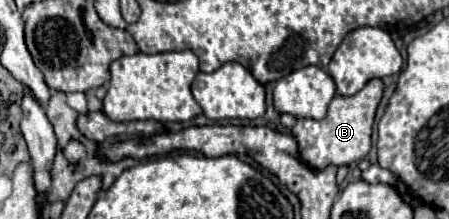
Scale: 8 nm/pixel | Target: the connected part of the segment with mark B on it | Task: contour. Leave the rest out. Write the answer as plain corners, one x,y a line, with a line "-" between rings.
370,79
364,89
360,89
356,95
344,97
336,95
330,101
328,113
324,119
298,119
292,127
292,135
298,141
300,155
310,167
326,167
326,165
352,165
356,161
362,161
370,147
372,147
372,125
374,115
378,109
378,103
384,95
384,83
382,79

